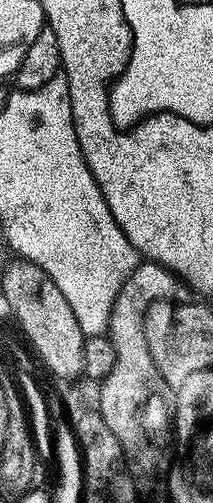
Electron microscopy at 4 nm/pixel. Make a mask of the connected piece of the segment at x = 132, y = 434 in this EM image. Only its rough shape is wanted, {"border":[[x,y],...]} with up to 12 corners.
{"border":[[154,261],[122,283],[108,319],[114,365],[98,408],[133,474],[170,441],[170,397],[144,315],[194,294]]}

